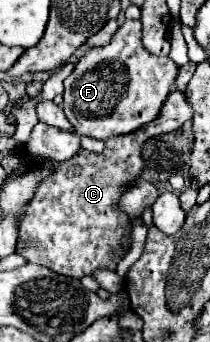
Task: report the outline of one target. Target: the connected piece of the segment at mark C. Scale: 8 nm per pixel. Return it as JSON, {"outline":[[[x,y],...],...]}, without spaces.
{"outline":[[[172,88],[158,118],[152,122],[130,134],[108,138],[104,152],[100,154],[82,150],[72,160],[54,164],[56,174],[38,186],[34,198],[24,208],[16,252],[28,262],[46,266],[68,278],[82,278],[98,268],[112,270],[112,266],[108,266],[108,250],[112,250],[114,242],[120,242],[120,234],[124,234],[124,216],[116,202],[120,194],[124,194],[126,182],[138,178],[144,170],[140,156],[142,144],[150,136],[178,130],[190,118],[192,108],[188,106],[188,100],[178,88]]]}

